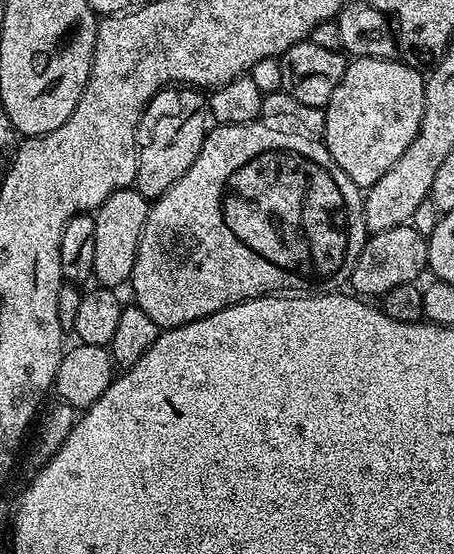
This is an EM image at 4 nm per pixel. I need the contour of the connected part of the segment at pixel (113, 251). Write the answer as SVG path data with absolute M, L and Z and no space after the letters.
M134 186L115 191L94 212L95 228L93 229L93 276L100 287L119 289L126 284L133 273L133 265L137 261L137 245L141 241L141 233L145 229L145 221L149 210L149 201Z

